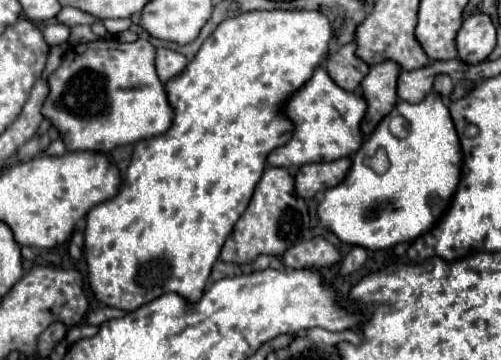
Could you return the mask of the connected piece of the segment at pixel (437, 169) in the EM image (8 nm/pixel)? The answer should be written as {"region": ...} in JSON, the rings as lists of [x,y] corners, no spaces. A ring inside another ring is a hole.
{"region":[[[430,93],[416,105],[400,101],[392,115],[402,115],[410,121],[408,137],[392,137],[388,131],[390,117],[384,117],[354,155],[352,169],[344,183],[328,189],[320,201],[320,223],[342,237],[342,243],[360,245],[364,249],[388,249],[402,241],[414,241],[436,223],[456,191],[462,167],[460,141],[440,95]],[[380,147],[386,149],[390,159],[390,169],[384,175],[374,173],[362,161],[364,157],[374,155]]]}

